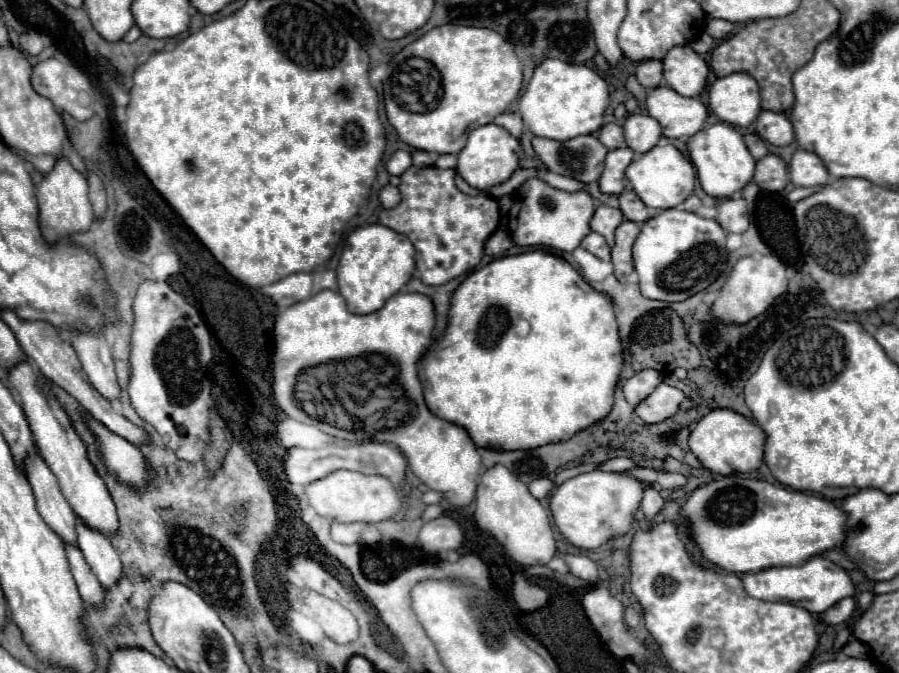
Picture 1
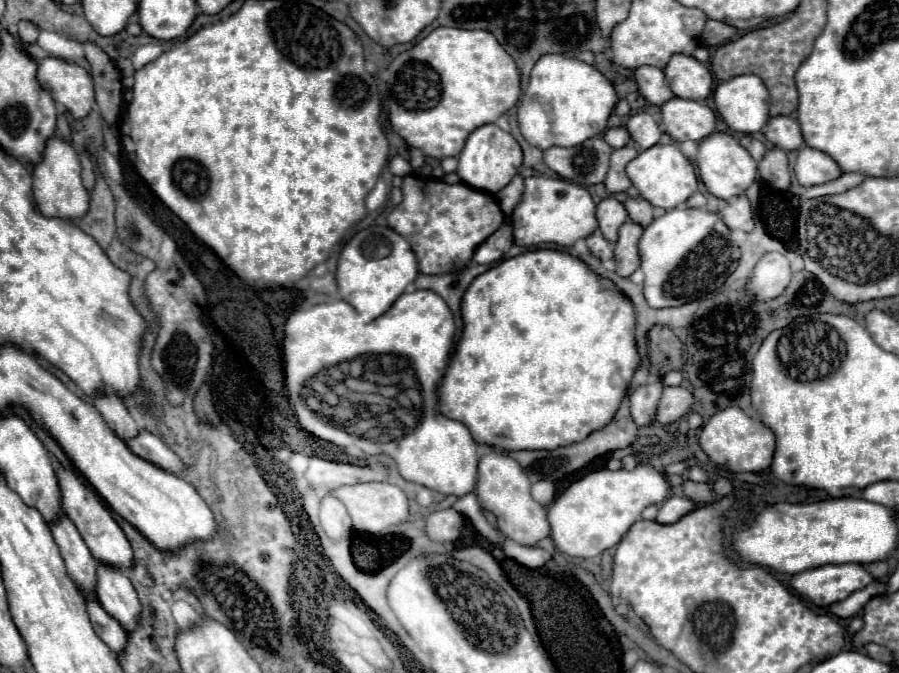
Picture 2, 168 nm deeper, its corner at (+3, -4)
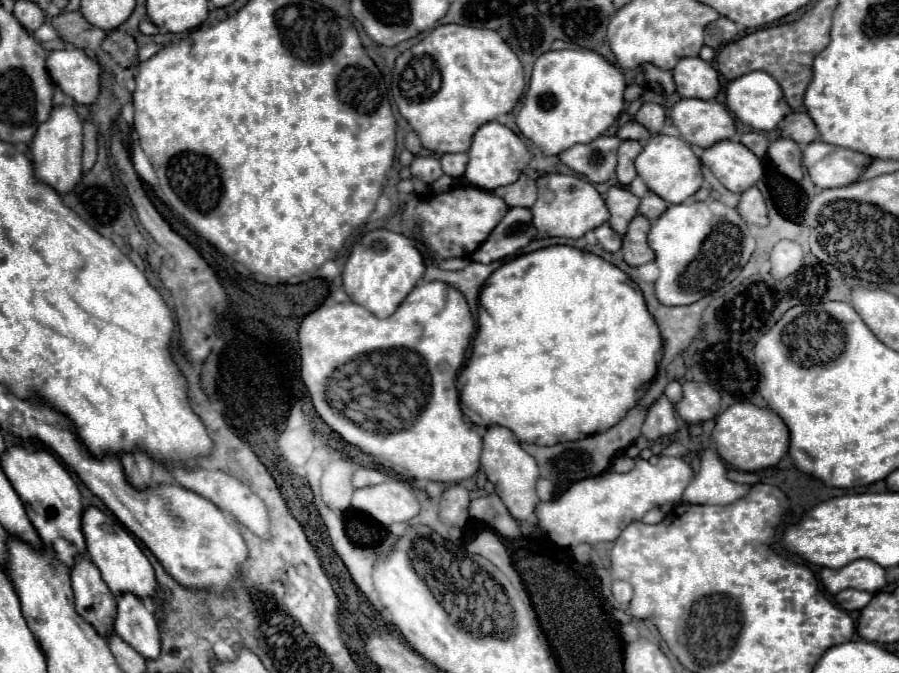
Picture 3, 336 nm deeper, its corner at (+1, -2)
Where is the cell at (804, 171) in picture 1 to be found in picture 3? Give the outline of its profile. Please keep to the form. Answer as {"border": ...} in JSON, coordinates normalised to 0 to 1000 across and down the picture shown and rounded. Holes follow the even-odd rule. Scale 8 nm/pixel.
{"border":[[[904,210],[893,218],[893,245],[898,248],[902,269],[913,281],[947,275],[967,239],[969,236],[964,233],[962,239],[962,230],[958,227],[915,210]]]}

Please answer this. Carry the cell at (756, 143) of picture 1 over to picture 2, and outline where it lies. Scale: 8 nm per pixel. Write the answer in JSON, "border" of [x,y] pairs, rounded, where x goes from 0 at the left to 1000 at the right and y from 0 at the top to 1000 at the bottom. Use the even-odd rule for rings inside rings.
{"border":[[[829,201],[826,207],[824,207],[824,215],[835,227],[835,233],[840,236],[840,239],[846,239],[846,233],[851,230],[851,215],[846,212],[846,210],[842,210],[840,204],[835,204],[835,201]]]}

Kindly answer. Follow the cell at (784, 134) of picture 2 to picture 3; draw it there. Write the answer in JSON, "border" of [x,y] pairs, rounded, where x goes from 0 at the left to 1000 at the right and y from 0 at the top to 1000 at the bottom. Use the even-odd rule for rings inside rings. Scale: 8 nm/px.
{"border":[[[880,165],[878,171],[873,171],[873,177],[869,180],[869,195],[871,195],[871,204],[882,207],[889,215],[898,215],[911,204],[902,174],[898,168],[887,168],[887,165]]]}

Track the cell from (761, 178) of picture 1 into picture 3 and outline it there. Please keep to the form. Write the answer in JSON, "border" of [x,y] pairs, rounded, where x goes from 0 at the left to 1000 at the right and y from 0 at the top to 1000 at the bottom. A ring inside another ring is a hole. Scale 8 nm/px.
{"border":[[[864,207],[855,215],[855,236],[867,251],[867,257],[875,260],[882,269],[891,269],[891,221],[880,207]]]}

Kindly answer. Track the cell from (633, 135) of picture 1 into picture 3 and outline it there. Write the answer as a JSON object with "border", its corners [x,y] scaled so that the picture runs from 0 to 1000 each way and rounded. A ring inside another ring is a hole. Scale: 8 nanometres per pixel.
{"border":[[[717,153],[709,165],[706,180],[713,183],[715,189],[720,189],[726,201],[731,201],[731,198],[735,198],[737,183],[740,183],[740,162],[735,156],[729,156],[729,153]]]}

